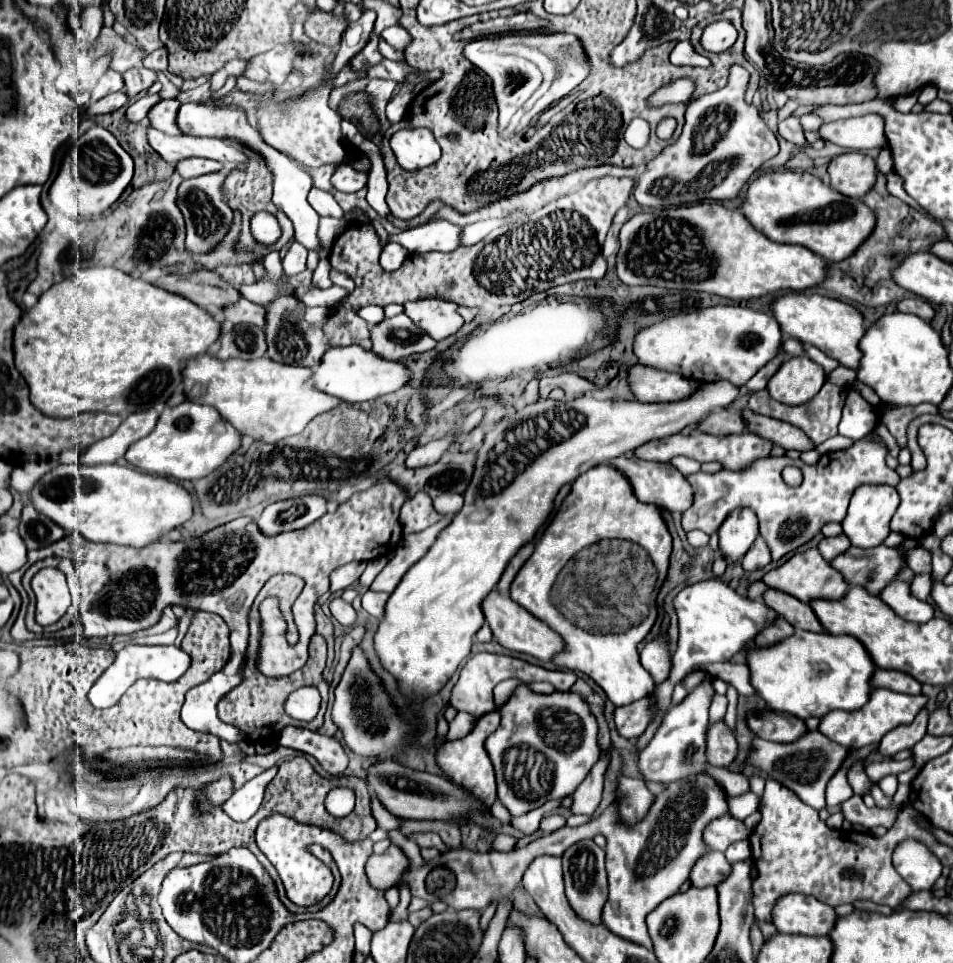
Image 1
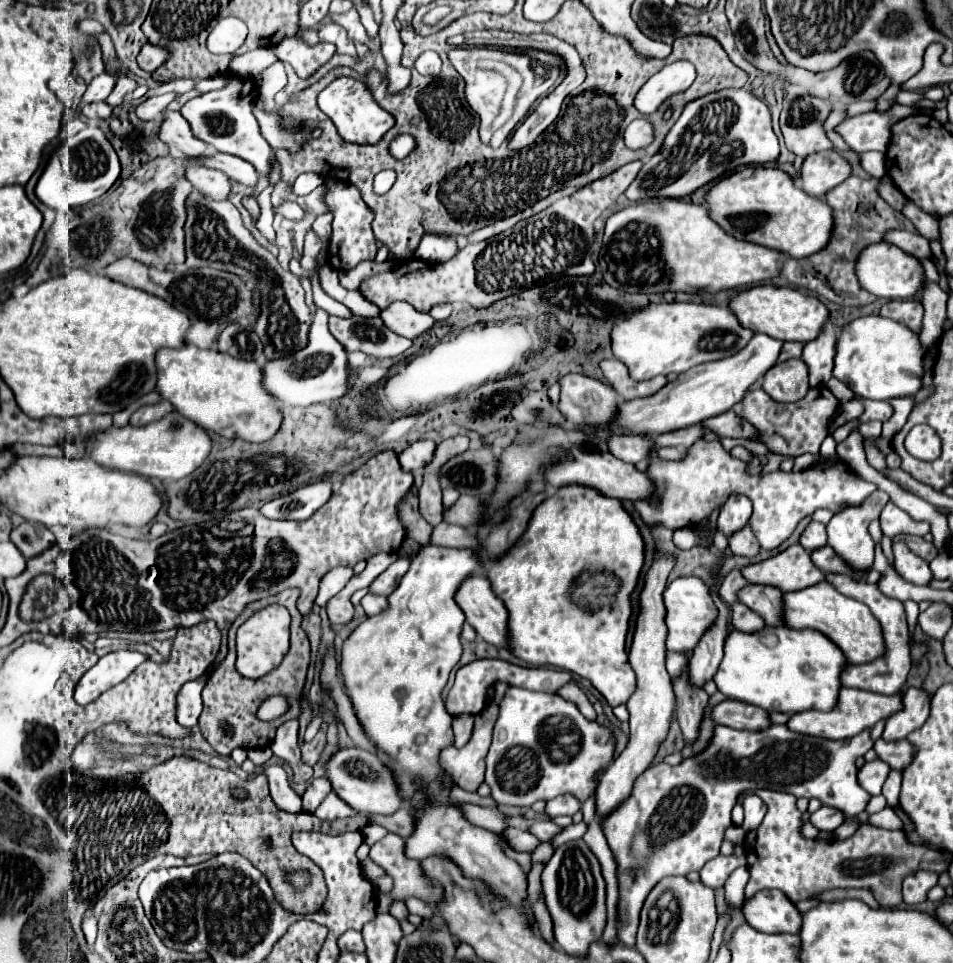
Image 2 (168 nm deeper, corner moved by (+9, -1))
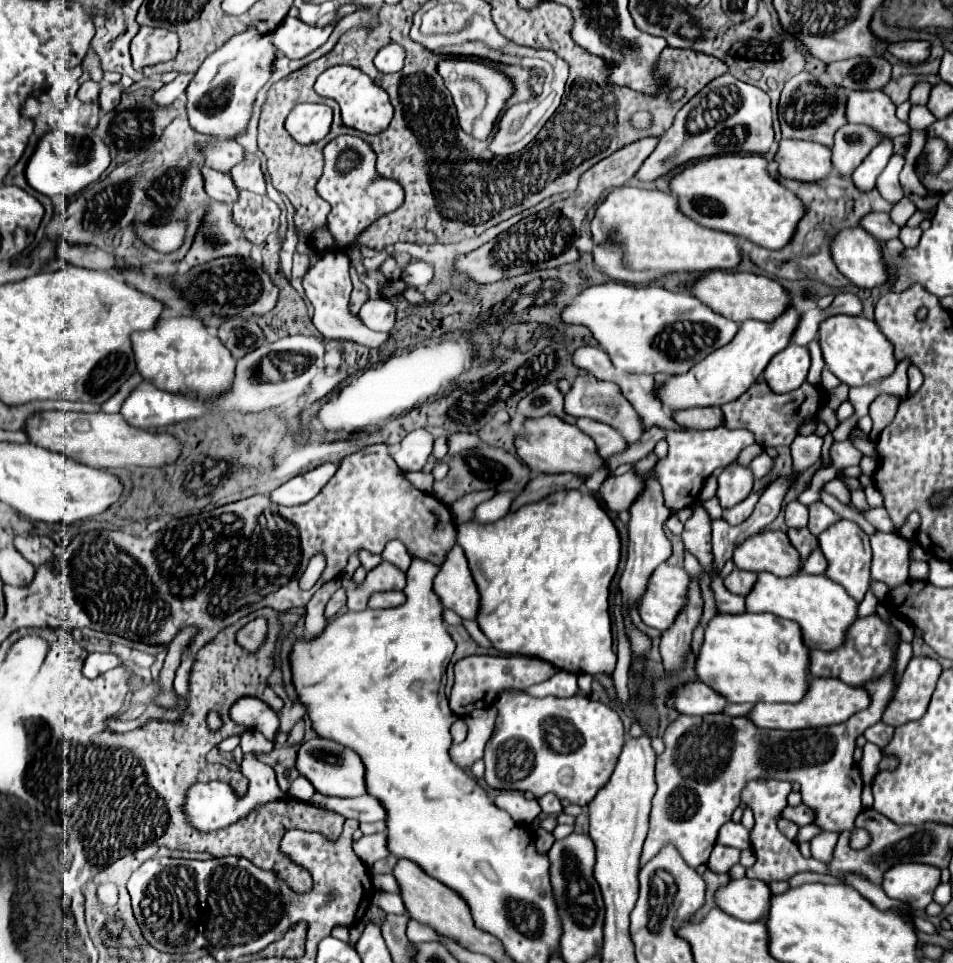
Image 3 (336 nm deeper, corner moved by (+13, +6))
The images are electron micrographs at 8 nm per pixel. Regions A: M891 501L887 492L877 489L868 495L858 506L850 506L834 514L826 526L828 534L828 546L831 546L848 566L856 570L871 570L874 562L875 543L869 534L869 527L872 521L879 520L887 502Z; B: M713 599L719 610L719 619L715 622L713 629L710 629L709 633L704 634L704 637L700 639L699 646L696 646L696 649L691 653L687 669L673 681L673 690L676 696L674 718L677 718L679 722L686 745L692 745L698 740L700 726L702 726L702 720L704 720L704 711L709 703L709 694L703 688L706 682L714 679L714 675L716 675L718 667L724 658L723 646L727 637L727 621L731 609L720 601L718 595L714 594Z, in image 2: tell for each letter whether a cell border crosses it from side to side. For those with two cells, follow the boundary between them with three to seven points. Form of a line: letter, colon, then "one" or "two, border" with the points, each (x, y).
A: one
B: two, border (687, 670), (688, 682), (693, 687), (702, 689)

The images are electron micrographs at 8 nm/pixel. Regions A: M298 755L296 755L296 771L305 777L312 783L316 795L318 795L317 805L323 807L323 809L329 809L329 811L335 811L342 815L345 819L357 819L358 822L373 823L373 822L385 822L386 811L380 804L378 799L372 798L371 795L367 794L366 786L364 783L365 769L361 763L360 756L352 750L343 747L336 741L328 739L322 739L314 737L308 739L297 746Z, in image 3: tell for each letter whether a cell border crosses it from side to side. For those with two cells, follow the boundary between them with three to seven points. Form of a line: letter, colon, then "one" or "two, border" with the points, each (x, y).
A: two, border (366, 794), (349, 797), (318, 795)

